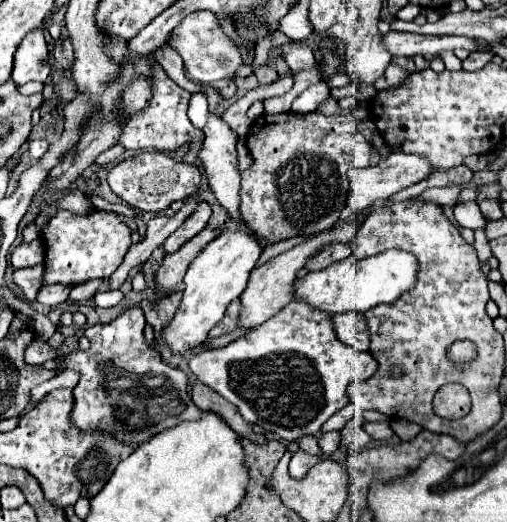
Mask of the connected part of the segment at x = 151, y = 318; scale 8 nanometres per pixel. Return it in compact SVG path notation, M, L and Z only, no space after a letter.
M173 293L173 297L161 299L161 301L143 301L143 311L147 317L147 323L153 325L157 335L157 345L163 343L163 329L171 323L173 315L177 313L177 307L181 303L181 293Z

